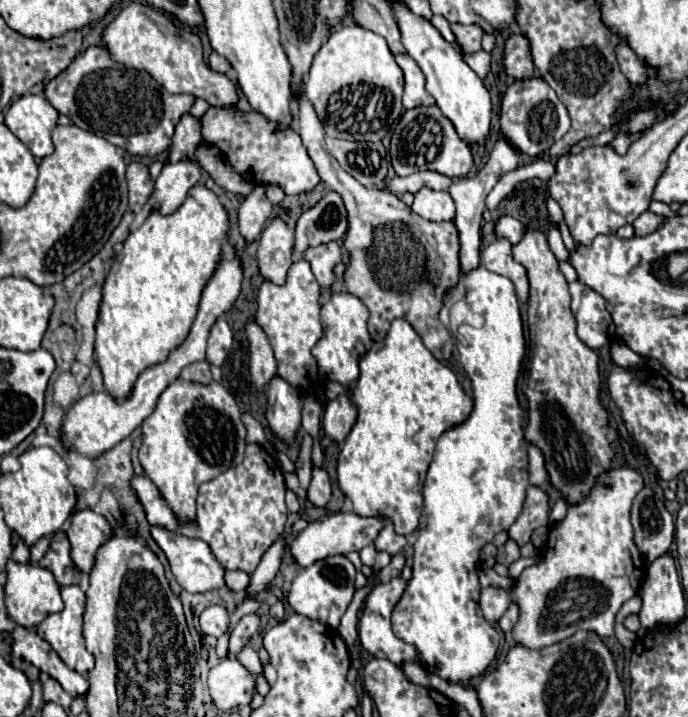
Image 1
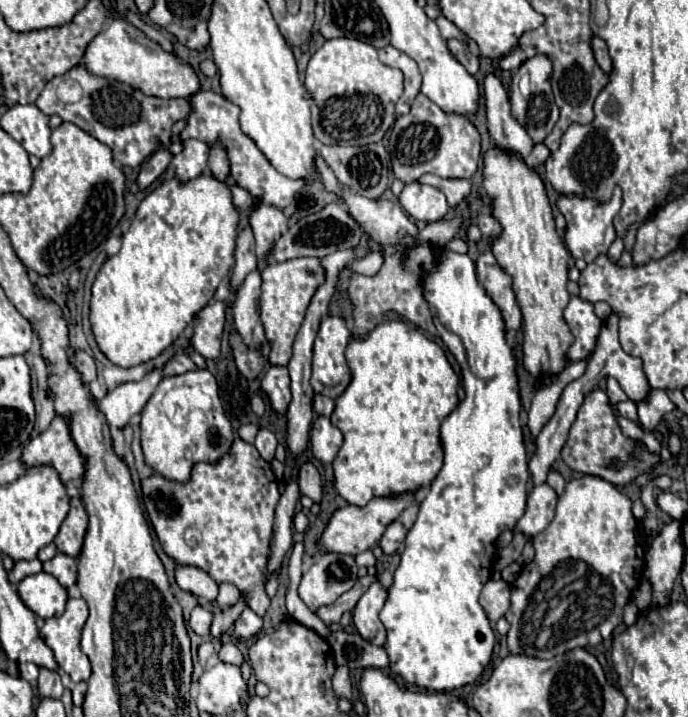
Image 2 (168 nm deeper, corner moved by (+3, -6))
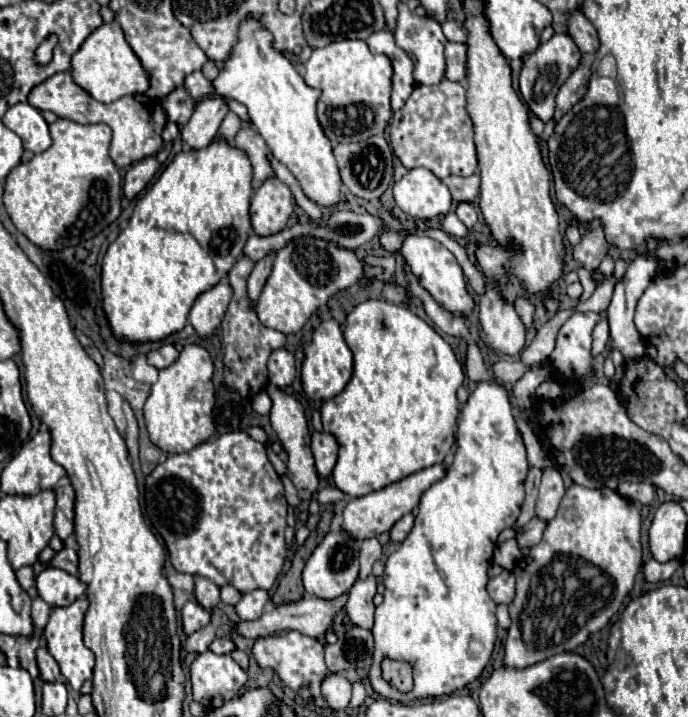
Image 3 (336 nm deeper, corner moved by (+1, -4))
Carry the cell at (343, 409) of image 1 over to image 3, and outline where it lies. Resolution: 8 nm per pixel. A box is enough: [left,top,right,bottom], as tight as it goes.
[311,432,337,480]

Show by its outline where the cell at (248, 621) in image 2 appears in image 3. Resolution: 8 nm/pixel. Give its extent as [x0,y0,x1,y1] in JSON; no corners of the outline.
[235,588,269,620]

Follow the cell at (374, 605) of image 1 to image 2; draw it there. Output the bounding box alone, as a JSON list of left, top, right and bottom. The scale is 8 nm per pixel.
[353,582,387,646]

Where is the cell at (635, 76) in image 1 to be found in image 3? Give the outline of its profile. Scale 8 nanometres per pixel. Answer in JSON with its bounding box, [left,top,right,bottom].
[567,10,599,54]

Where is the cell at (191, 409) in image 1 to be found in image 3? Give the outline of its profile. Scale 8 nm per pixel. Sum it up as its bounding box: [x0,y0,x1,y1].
[145,344,213,454]

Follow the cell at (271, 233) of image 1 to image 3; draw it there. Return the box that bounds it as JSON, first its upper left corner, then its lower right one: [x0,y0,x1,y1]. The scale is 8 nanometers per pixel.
[251,176,293,236]

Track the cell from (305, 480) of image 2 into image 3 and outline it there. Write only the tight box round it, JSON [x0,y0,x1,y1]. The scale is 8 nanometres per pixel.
[267,384,319,502]

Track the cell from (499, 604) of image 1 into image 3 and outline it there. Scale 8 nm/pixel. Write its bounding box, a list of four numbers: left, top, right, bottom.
[487,570,515,604]

